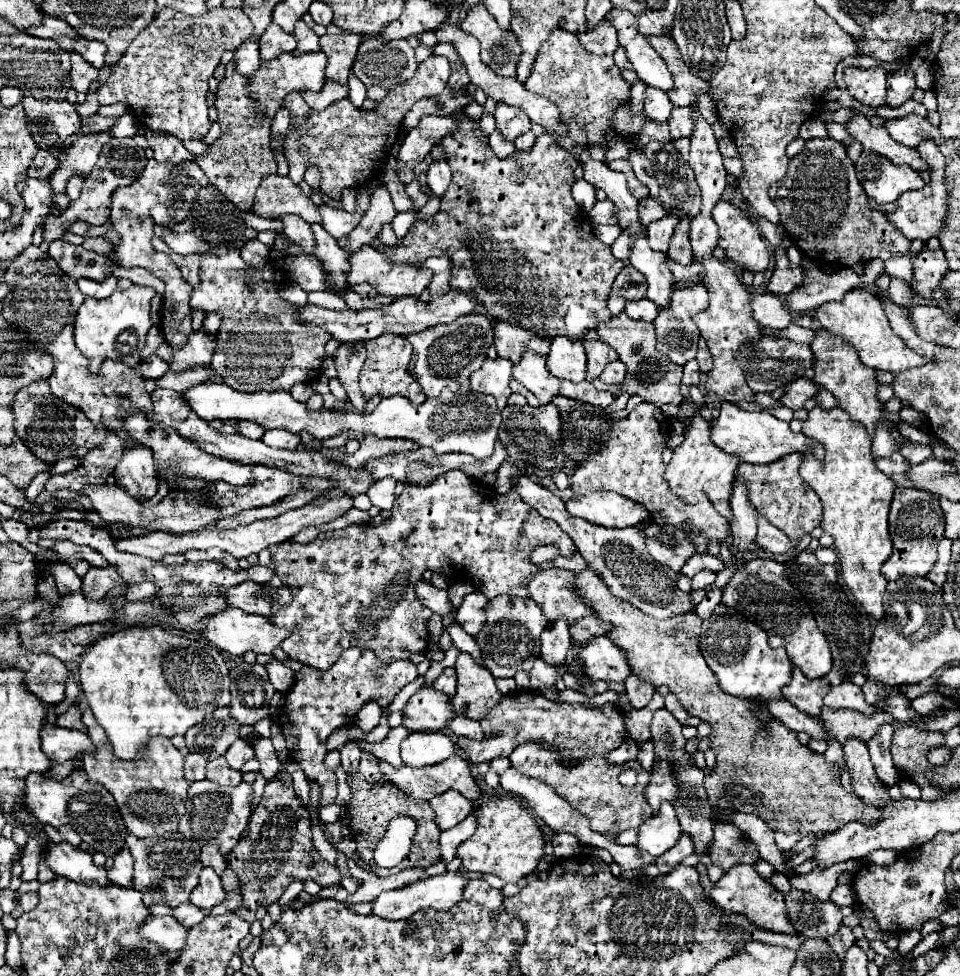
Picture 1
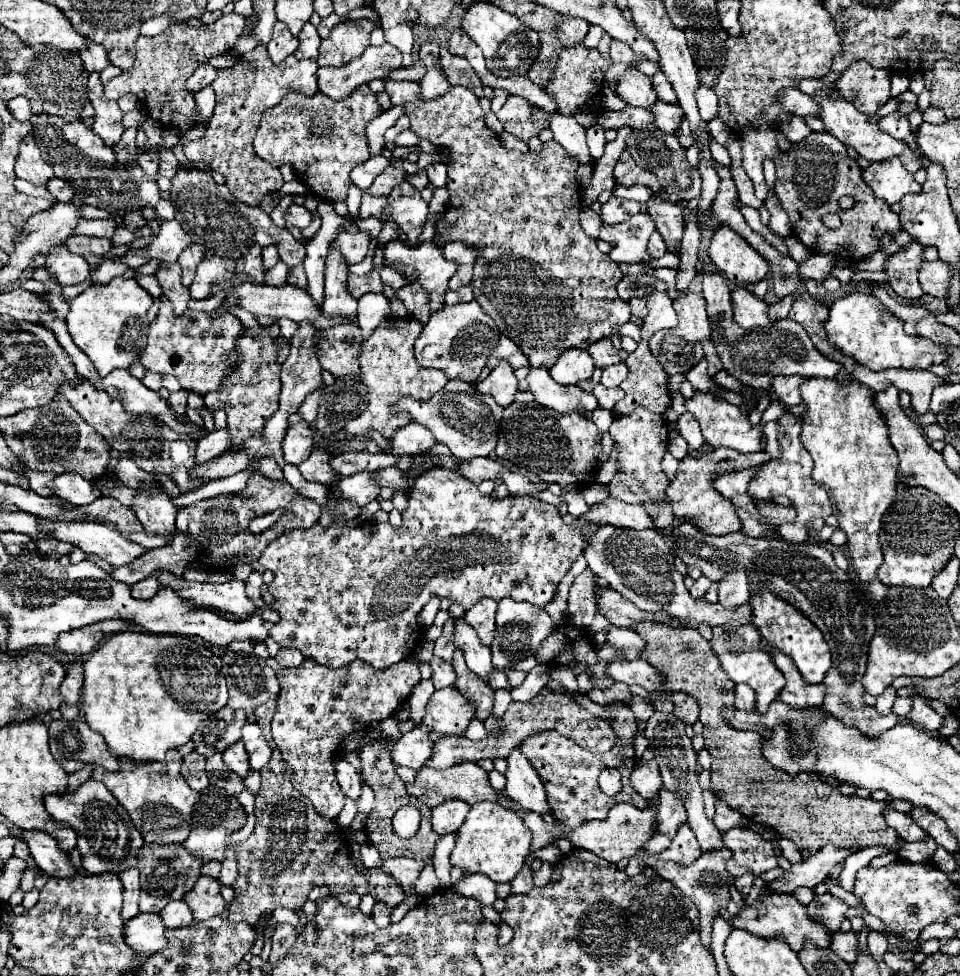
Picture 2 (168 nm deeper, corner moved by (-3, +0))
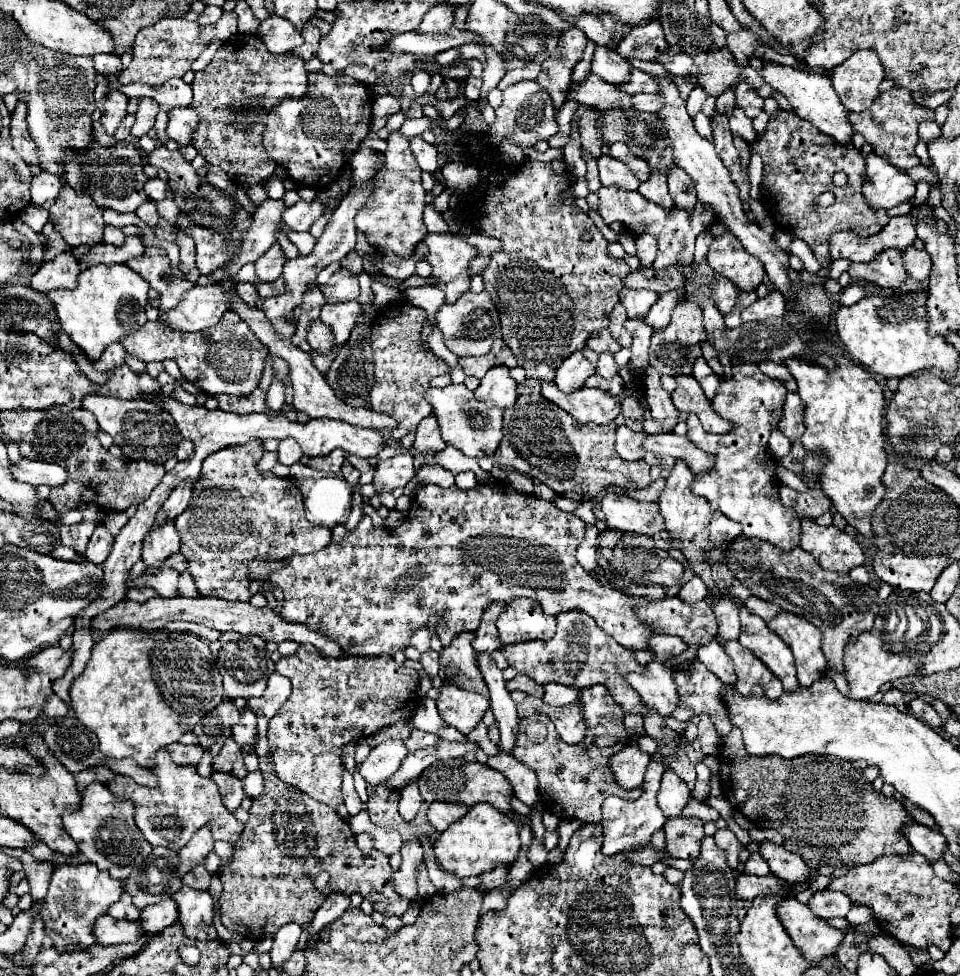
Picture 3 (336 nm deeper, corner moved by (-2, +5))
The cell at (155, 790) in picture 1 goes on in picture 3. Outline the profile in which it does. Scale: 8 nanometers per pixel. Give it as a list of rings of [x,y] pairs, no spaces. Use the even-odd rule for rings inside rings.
[[[165,753],[157,755],[157,767],[153,769],[159,777],[159,787],[143,787],[125,775],[115,775],[115,779],[107,785],[111,793],[119,799],[127,797],[135,807],[135,825],[143,833],[143,837],[153,847],[167,847],[171,851],[179,851],[189,837],[209,823],[215,841],[235,843],[243,833],[243,823],[235,819],[235,815],[223,805],[221,793],[211,777],[201,777],[193,765],[175,765],[171,757]]]

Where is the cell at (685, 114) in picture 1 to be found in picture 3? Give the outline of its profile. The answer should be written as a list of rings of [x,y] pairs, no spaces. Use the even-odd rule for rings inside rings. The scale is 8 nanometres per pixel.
[[[637,93],[631,97],[631,107],[637,111],[657,113],[657,109],[661,109],[661,97],[657,93]]]

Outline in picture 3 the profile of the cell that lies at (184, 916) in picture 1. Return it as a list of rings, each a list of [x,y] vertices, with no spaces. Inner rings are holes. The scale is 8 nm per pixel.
[[[165,899],[165,901],[159,901],[155,905],[147,905],[145,909],[141,909],[141,927],[145,933],[159,933],[163,931],[165,927],[173,925],[177,921],[177,905],[173,905],[173,899]]]

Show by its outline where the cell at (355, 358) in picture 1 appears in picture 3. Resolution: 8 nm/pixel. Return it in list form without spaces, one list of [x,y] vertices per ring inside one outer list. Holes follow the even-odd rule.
[[[319,319],[311,321],[307,329],[307,341],[321,355],[329,355],[333,351],[333,335],[329,333],[329,327],[323,325]]]

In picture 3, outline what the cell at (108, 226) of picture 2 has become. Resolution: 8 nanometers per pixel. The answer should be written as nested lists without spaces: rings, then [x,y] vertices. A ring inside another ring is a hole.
[[[107,225],[107,227],[105,227],[105,237],[103,237],[103,241],[109,243],[109,245],[113,245],[113,247],[123,247],[123,245],[125,245],[125,235],[123,235],[121,229],[117,229],[117,227],[113,227],[113,225]]]

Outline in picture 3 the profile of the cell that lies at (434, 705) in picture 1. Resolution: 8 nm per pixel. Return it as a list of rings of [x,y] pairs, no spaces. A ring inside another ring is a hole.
[[[443,685],[437,709],[445,723],[467,735],[483,719],[485,711],[489,709],[489,699],[479,693],[457,689],[455,685]]]

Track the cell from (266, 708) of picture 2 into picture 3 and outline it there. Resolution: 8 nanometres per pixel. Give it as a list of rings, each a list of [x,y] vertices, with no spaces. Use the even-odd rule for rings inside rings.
[[[273,673],[269,677],[265,693],[249,701],[257,715],[255,751],[259,755],[259,765],[265,779],[265,795],[253,799],[253,805],[249,809],[251,817],[245,823],[245,831],[235,845],[233,859],[221,873],[223,895],[219,897],[221,923],[231,933],[239,933],[245,939],[265,939],[269,935],[275,935],[277,929],[287,923],[307,927],[315,911],[331,893],[359,893],[363,899],[369,899],[373,903],[373,909],[385,917],[399,917],[411,905],[409,899],[393,893],[389,885],[391,867],[385,853],[373,849],[365,855],[357,847],[349,825],[333,809],[317,803],[299,789],[277,781],[265,731],[269,731],[267,722],[275,717],[277,709],[285,703],[289,693],[291,681],[279,673]],[[321,871],[329,873],[325,891],[317,891],[313,885],[315,877]]]

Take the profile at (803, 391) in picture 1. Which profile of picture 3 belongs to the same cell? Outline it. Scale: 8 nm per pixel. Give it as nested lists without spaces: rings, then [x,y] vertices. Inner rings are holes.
[[[765,359],[765,361],[761,361],[759,369],[761,369],[761,373],[765,373],[767,377],[783,381],[783,385],[787,387],[787,391],[795,391],[795,389],[797,389],[797,385],[795,385],[795,381],[793,381],[793,377],[789,375],[789,371],[787,371],[785,365],[777,365],[777,363]]]

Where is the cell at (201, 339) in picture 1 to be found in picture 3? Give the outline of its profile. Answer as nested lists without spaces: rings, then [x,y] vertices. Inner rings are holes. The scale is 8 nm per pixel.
[[[227,311],[215,327],[199,333],[167,331],[161,323],[147,321],[141,329],[123,337],[121,345],[145,363],[173,359],[181,375],[207,395],[249,395],[259,385],[267,357],[267,347],[235,311]]]

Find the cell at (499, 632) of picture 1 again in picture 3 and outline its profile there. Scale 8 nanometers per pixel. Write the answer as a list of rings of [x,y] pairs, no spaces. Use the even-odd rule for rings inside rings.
[[[517,599],[501,613],[497,629],[503,645],[531,639],[551,639],[555,635],[555,617],[545,615],[541,605],[533,599]]]

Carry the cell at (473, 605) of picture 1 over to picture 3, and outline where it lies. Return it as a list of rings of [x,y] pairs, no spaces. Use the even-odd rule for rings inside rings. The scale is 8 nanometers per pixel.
[[[489,605],[489,609],[485,609],[483,619],[479,629],[475,631],[475,641],[473,641],[473,649],[477,653],[493,653],[501,647],[501,639],[497,633],[497,617],[501,615],[501,611],[505,609],[505,605]]]

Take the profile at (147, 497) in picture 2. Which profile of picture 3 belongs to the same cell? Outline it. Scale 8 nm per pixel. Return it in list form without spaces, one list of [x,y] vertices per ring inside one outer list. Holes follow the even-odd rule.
[[[167,521],[163,527],[151,531],[149,537],[145,537],[141,561],[147,567],[157,569],[165,559],[169,559],[175,553],[179,553],[179,537],[173,523]]]

